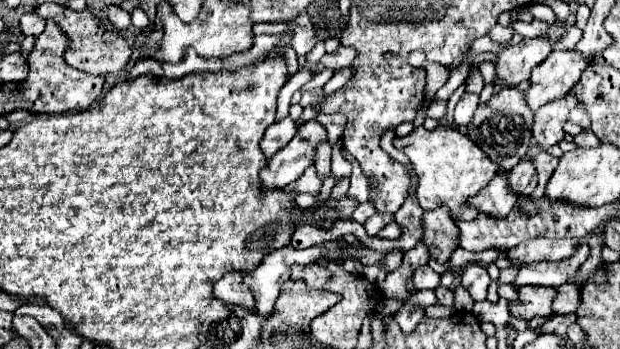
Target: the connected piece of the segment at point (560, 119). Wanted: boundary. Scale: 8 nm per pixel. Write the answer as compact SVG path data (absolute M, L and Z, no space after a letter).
M566 95L560 101L548 103L542 111L536 111L532 125L532 139L544 151L552 145L558 145L564 139L564 123L568 121L568 113L576 107L578 99Z

